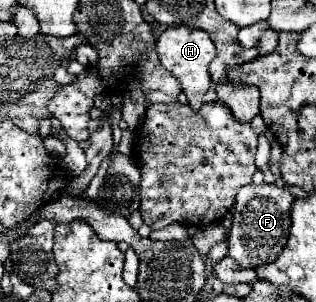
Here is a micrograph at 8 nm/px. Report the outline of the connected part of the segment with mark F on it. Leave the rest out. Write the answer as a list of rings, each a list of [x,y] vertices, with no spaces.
[[[248,184],[236,196],[236,212],[228,238],[228,254],[242,266],[256,270],[262,264],[274,262],[290,236],[290,208],[296,198],[276,184]]]

